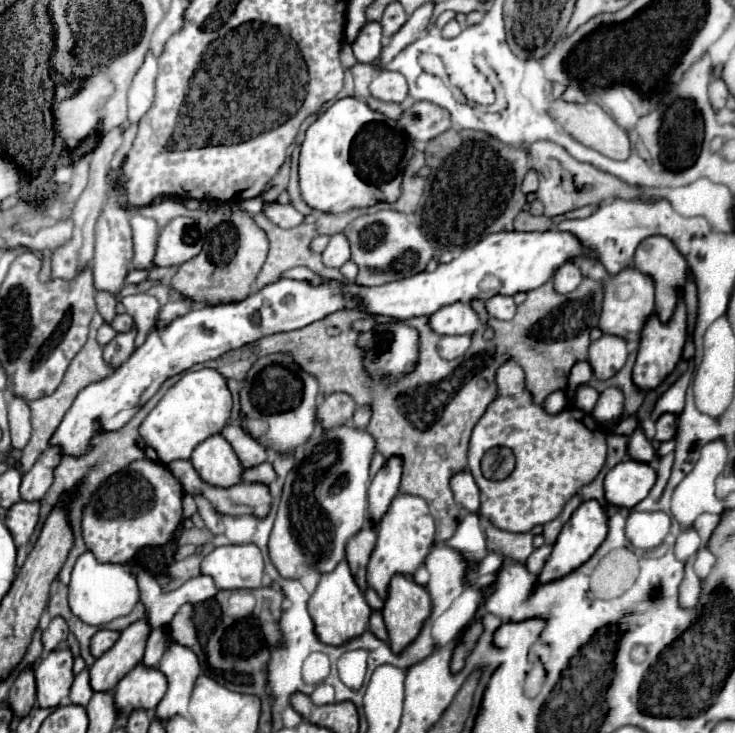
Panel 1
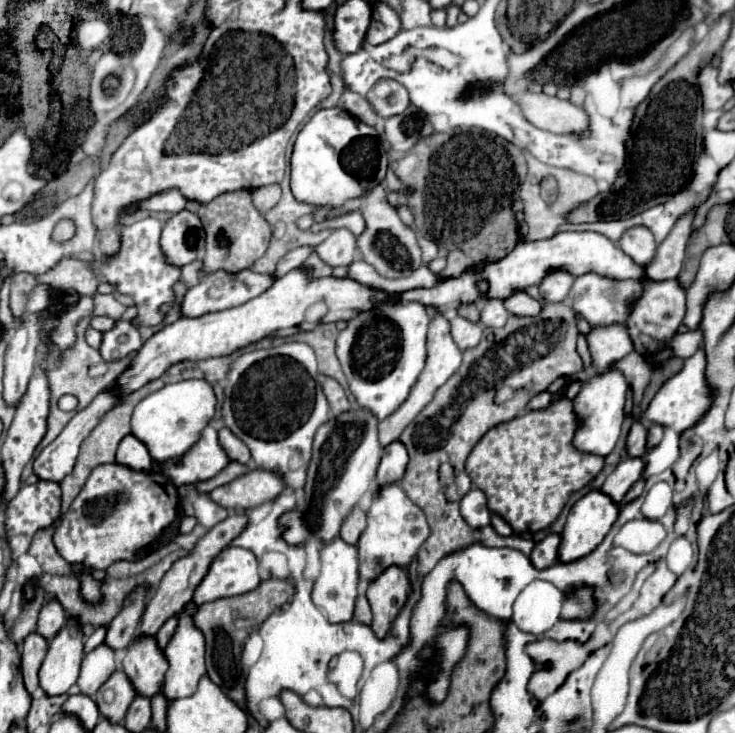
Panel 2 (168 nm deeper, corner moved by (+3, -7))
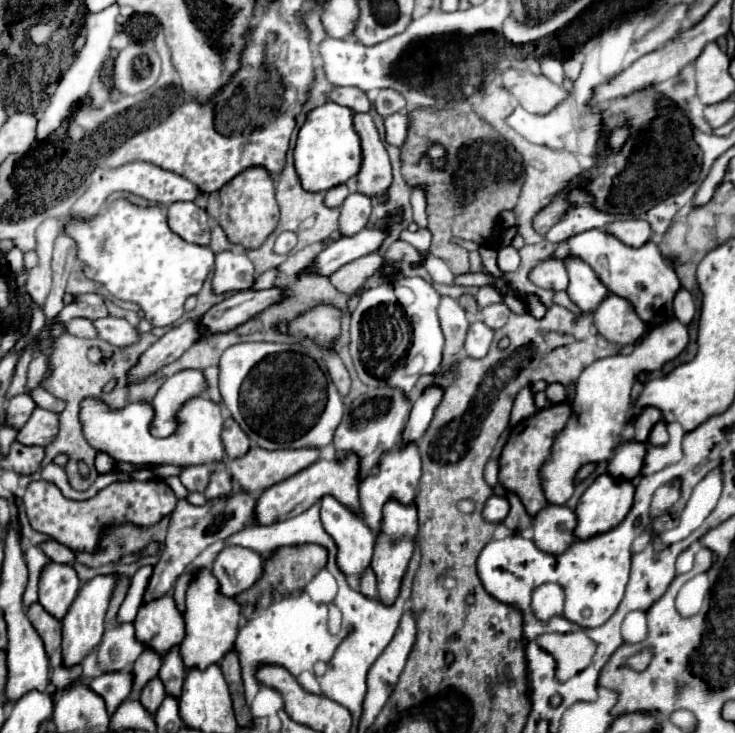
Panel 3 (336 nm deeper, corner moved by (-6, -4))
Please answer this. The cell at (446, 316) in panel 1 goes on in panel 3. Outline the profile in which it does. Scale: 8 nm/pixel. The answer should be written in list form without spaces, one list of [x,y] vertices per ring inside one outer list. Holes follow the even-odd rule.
[[[474,322],[466,334],[466,342],[464,342],[466,354],[470,358],[484,358],[492,344],[492,336],[494,336],[492,328],[484,326],[484,322]]]

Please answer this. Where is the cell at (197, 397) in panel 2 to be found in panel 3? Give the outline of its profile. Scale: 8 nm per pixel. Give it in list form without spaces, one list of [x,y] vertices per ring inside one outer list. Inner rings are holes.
[[[188,368],[172,374],[152,400],[152,406],[156,410],[156,422],[152,426],[152,434],[156,436],[172,434],[172,430],[176,430],[174,422],[176,410],[180,410],[180,406],[188,398],[200,396],[204,392],[206,392],[206,380],[200,370]]]

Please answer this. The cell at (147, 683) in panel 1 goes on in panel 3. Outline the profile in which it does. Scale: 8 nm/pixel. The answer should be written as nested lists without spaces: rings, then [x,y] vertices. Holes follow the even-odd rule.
[[[164,594],[160,598],[154,598],[150,602],[144,602],[138,608],[138,616],[134,620],[134,628],[136,628],[136,638],[140,642],[144,642],[146,646],[156,646],[156,650],[164,650],[164,654],[180,644],[184,640],[184,616],[182,612],[176,608],[176,602],[170,594]]]

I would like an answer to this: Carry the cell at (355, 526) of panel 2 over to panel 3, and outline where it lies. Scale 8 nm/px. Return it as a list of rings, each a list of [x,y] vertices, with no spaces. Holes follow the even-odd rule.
[[[348,454],[342,460],[338,460],[338,458],[318,460],[312,466],[304,468],[302,472],[286,478],[284,482],[270,486],[268,490],[264,490],[260,494],[260,506],[256,506],[256,510],[260,510],[260,522],[258,524],[294,518],[296,514],[302,514],[312,504],[316,504],[318,494],[332,494],[336,500],[340,500],[350,510],[360,512],[360,506],[358,506],[358,474],[360,474],[360,458],[356,454]]]

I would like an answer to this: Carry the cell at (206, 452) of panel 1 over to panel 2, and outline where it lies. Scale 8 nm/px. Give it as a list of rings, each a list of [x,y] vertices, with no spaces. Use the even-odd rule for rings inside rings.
[[[207,425],[203,431],[203,437],[187,451],[183,461],[177,465],[171,465],[169,471],[165,471],[171,481],[179,487],[183,483],[199,483],[209,481],[215,475],[219,475],[229,465],[229,457],[219,445],[217,431]]]

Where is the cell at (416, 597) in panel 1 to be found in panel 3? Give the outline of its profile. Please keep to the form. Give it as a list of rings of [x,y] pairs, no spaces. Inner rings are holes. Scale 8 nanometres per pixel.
[[[390,498],[382,510],[382,526],[380,526],[376,546],[374,546],[374,556],[370,562],[370,568],[374,570],[374,574],[378,578],[378,598],[382,602],[392,602],[392,598],[396,598],[396,594],[400,590],[400,578],[404,576],[404,570],[412,556],[416,532],[418,532],[416,504],[402,504],[398,500]]]

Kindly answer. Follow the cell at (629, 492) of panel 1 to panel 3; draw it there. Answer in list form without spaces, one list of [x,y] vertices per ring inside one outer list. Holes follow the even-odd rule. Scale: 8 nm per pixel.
[[[636,440],[620,442],[616,444],[612,458],[608,460],[608,474],[614,478],[632,480],[634,476],[640,474],[644,458],[646,458],[644,442],[636,442]]]

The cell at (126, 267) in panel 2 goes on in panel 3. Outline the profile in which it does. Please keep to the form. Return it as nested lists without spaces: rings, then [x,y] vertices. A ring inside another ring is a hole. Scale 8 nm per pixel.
[[[120,198],[98,216],[68,216],[64,232],[76,240],[78,260],[92,268],[96,282],[118,300],[138,304],[152,326],[170,326],[180,320],[186,298],[200,292],[214,268],[212,248],[190,244],[174,234],[168,228],[166,214],[158,206],[136,206]]]

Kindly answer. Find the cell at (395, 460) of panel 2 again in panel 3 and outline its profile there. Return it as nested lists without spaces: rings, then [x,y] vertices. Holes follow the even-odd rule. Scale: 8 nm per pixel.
[[[432,384],[416,398],[412,412],[410,412],[410,420],[408,420],[406,430],[402,434],[402,442],[418,440],[426,432],[438,404],[442,402],[442,396],[444,396],[444,388],[438,384]]]

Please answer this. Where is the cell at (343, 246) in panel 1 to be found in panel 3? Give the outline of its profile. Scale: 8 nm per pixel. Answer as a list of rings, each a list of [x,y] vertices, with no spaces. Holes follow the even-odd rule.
[[[354,192],[340,206],[340,234],[356,234],[368,224],[372,202],[366,194]]]

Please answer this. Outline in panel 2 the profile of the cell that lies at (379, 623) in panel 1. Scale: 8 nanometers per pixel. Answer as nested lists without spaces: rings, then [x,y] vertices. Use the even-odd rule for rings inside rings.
[[[359,595],[357,603],[355,603],[355,617],[353,617],[353,619],[359,621],[359,623],[371,625],[371,607],[369,607],[365,595]]]

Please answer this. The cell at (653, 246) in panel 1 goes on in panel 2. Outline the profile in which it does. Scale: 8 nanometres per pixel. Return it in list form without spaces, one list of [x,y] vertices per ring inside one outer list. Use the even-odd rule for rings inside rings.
[[[633,227],[625,231],[625,235],[619,241],[619,247],[623,253],[627,253],[637,265],[649,265],[655,257],[657,243],[649,229],[645,227]]]

